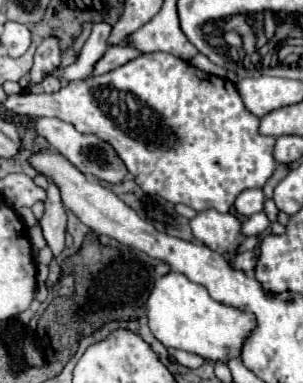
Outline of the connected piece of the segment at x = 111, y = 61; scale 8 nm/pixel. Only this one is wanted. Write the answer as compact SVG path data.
M119 44L119 46L113 46L109 48L103 58L93 66L93 72L91 76L101 76L101 74L107 74L119 66L123 66L125 62L137 58L139 52L133 48L133 46L127 46L127 44Z

